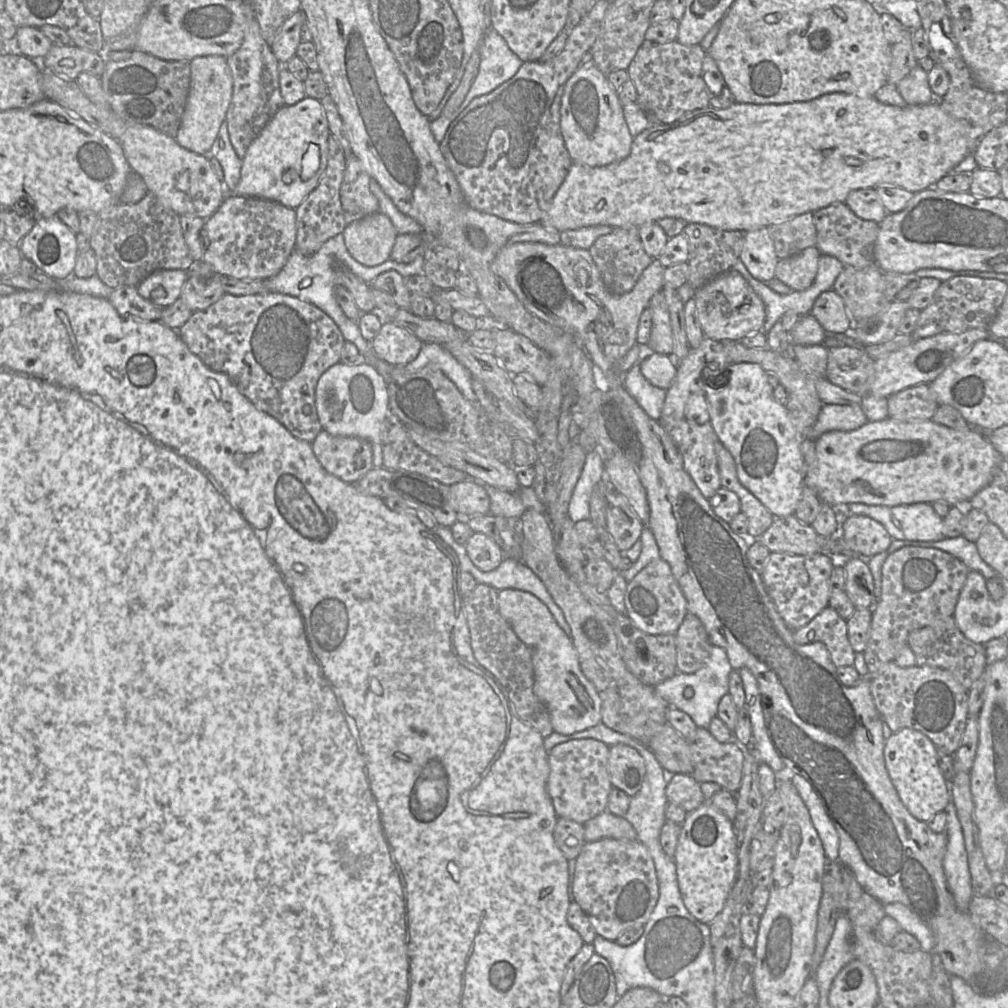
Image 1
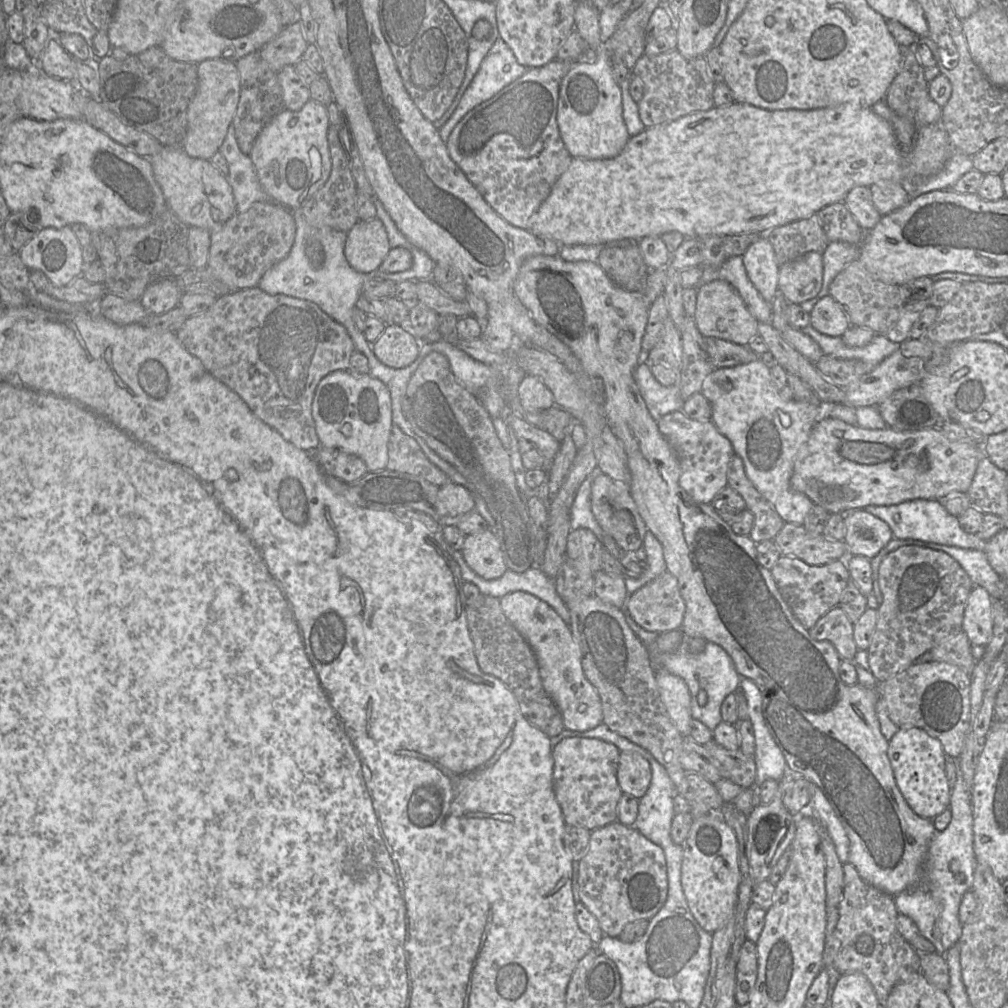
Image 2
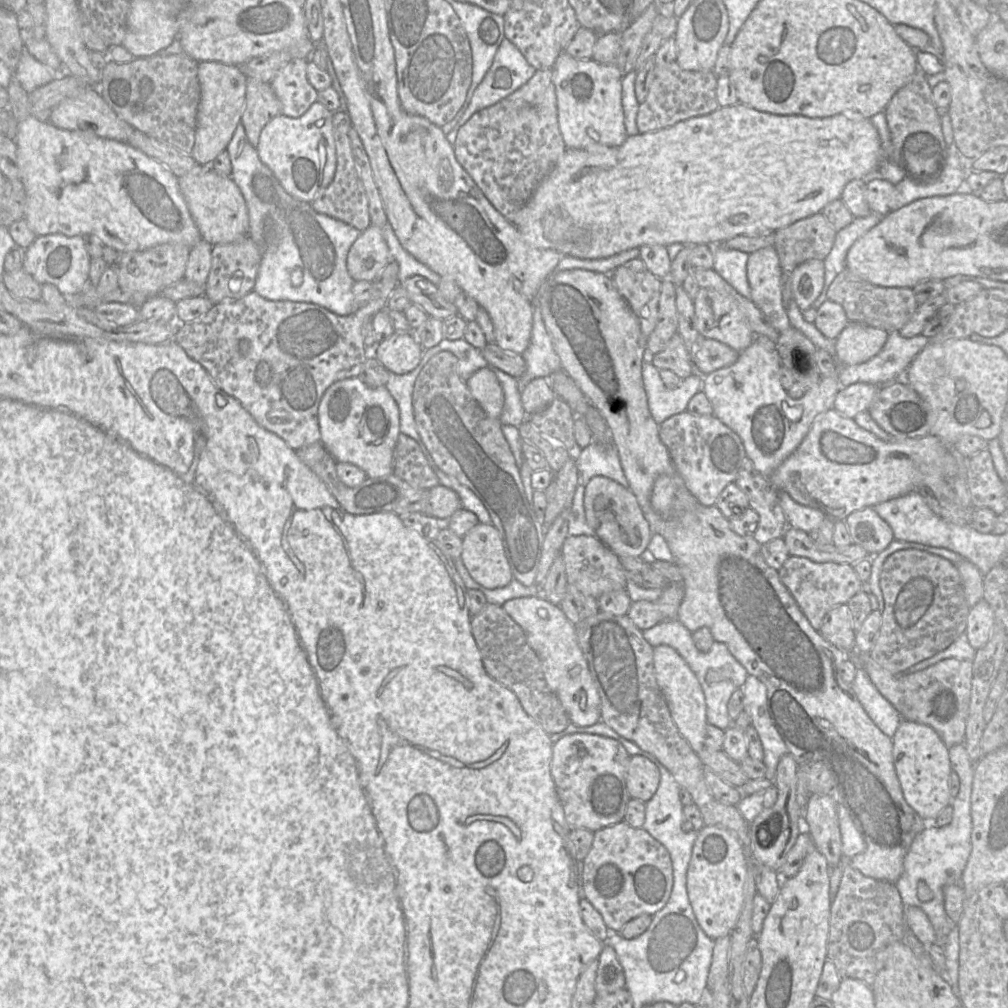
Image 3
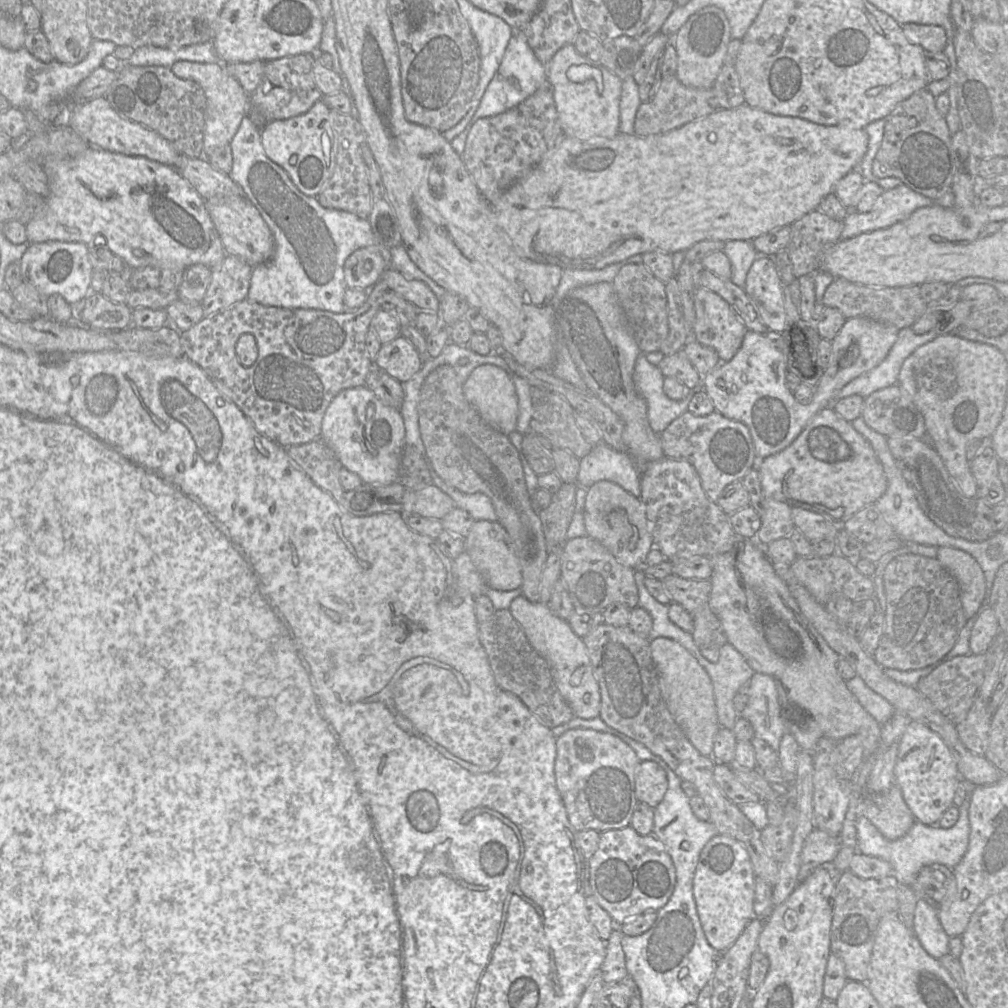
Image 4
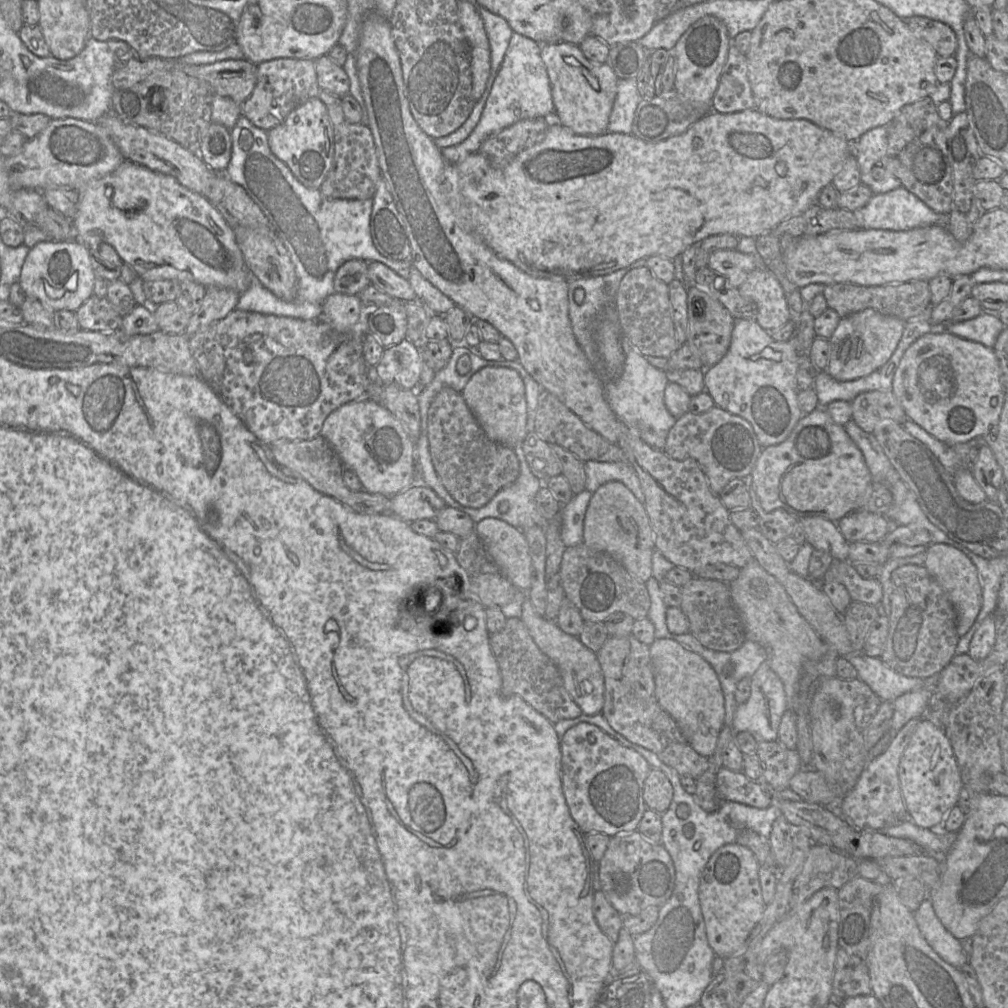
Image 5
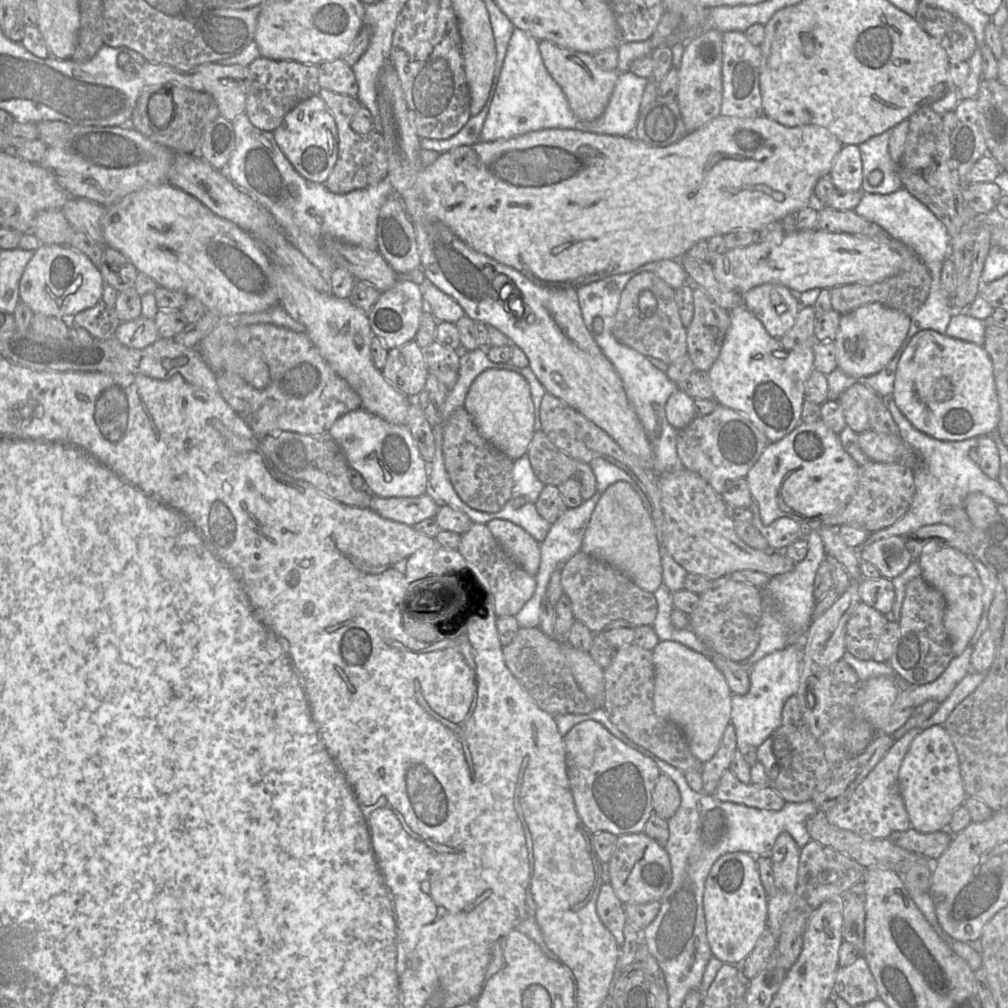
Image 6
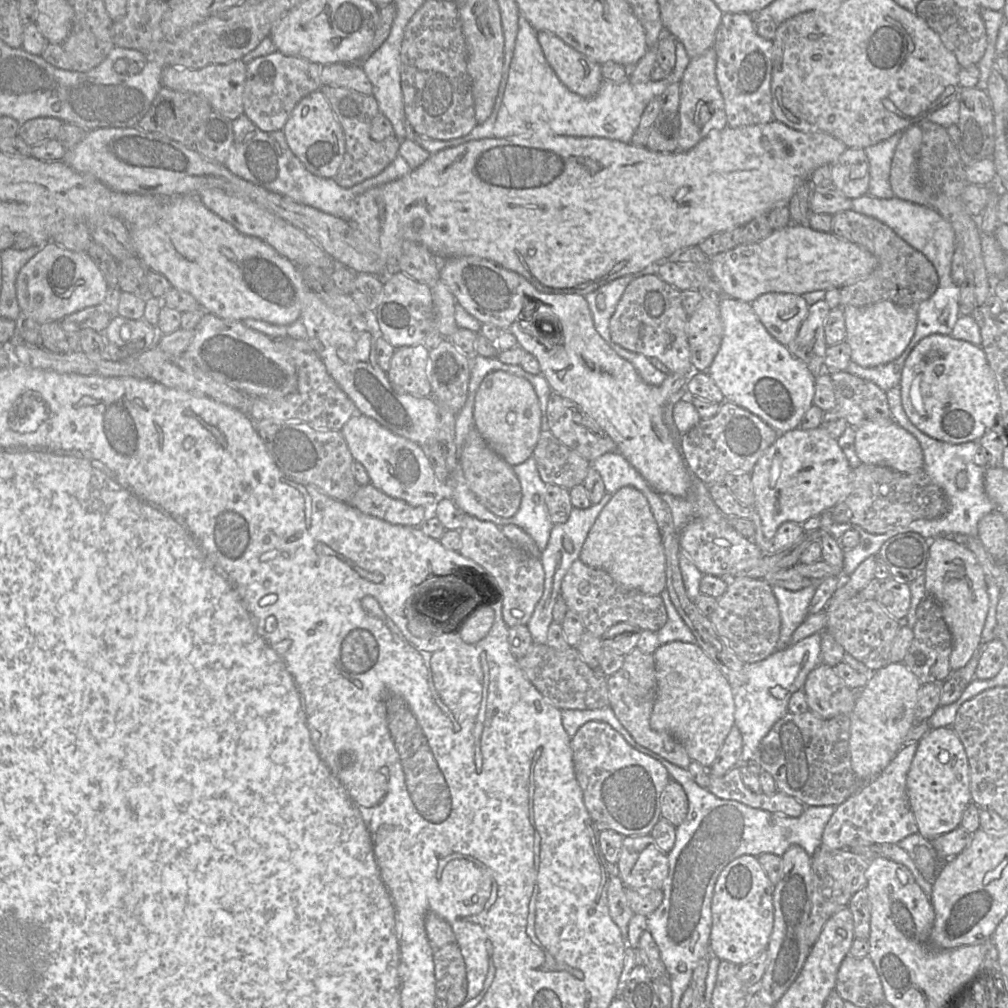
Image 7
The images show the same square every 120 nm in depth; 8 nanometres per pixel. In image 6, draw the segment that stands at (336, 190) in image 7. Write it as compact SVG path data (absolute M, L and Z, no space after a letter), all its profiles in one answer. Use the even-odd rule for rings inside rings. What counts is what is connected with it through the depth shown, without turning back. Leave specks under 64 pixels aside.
M245 113L232 121L235 148L226 166L227 177L234 185L246 188L275 219L291 243L319 270L330 284L337 268L326 252L326 239L336 239L368 250L377 249L376 229L380 210L394 192L386 177L379 183L346 194L335 194L325 184L301 176L277 145L271 131L253 126Z

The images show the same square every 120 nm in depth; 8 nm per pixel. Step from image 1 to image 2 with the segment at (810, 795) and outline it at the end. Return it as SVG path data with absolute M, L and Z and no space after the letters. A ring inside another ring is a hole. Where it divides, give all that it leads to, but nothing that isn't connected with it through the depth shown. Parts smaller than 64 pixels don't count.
M816 788L813 791L806 814L810 814L825 829L834 843L840 862L846 863L849 854L849 839L840 820L820 789Z

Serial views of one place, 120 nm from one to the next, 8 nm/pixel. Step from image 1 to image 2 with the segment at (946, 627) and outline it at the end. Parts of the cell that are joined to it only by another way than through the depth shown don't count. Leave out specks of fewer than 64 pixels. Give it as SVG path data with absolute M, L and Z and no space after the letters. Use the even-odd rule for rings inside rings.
M964 631L949 635L923 654L922 662L946 662L956 665L971 676L976 660L972 655L972 643Z

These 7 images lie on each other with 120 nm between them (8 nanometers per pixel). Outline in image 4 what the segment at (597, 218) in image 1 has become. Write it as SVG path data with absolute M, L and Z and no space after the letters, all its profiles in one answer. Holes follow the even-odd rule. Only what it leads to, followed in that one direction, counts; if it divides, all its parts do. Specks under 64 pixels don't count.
M746 103L731 109L719 109L701 119L695 119L679 128L657 135L638 136L617 134L614 138L595 138L580 141L563 135L550 149L540 163L523 178L506 190L492 209L501 229L510 239L520 255L541 264L557 265L564 269L599 270L621 262L637 254L664 252L673 254L686 251L697 242L713 240L753 239L774 229L792 225L804 215L819 208L823 198L834 192L836 183L853 169L858 169L868 148L868 135L865 129L847 126L825 126L806 119L781 116L750 107Z

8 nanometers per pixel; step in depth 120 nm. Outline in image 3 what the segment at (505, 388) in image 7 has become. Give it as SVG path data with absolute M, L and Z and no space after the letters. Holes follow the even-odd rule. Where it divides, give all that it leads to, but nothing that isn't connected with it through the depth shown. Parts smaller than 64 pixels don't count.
M489 368L479 369L469 378L466 385L485 413L491 418L499 419L505 398L495 373Z

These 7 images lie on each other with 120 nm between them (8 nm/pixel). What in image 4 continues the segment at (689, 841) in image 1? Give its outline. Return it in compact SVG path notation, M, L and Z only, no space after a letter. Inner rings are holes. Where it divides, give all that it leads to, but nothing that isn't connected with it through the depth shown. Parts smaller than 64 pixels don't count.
M718 834L700 853L693 880L698 917L709 944L719 953L726 951L754 918L756 876L744 846L727 835Z

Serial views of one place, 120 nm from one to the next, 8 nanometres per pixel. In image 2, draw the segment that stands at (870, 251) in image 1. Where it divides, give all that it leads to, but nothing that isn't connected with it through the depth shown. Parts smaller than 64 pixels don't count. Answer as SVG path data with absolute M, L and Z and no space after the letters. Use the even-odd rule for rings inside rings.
M843 202L822 208L817 214L820 224L830 242L840 241L860 245L864 231Z

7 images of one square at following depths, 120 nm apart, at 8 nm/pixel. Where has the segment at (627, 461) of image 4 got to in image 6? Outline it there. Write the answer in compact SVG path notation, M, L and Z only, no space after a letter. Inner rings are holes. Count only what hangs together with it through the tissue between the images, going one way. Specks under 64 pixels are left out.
M602 458L593 459L589 465L596 477L597 493L603 493L610 485L618 481L625 481L638 493L644 506L652 515L652 507L648 497L639 485L623 469Z

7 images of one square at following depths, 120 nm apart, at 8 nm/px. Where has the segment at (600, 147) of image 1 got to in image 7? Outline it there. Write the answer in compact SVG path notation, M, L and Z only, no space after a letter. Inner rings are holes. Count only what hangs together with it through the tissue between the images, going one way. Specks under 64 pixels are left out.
M537 32L537 40L549 66L571 92L584 98L590 98L598 92L604 80L600 64L550 32Z

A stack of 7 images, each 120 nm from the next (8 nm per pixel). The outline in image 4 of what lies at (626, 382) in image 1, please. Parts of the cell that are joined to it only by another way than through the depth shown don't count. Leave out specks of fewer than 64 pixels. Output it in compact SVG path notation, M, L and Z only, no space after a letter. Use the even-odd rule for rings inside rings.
M641 354L635 363L633 382L647 402L647 416L652 430L660 435L677 417L688 411L689 402L698 389L687 389L681 400L672 400L663 390L664 375Z

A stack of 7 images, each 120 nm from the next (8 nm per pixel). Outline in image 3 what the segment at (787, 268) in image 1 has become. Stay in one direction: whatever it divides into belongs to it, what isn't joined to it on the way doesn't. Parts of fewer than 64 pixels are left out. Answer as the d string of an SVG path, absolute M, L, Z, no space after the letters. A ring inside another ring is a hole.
M807 260L790 274L792 299L803 312L817 299L824 284L824 261Z

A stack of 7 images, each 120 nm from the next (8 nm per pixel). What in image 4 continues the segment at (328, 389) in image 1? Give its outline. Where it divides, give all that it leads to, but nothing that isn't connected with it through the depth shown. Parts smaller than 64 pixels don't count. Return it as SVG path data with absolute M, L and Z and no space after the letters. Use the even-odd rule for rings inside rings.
M365 385L356 387L356 388L343 390L331 401L328 408L326 409L325 415L322 420L320 438L332 450L332 452L334 453L338 461L340 462L341 466L343 468L346 468L350 472L357 474L360 477L360 479L363 481L363 483L372 484L372 485L389 485L399 480L400 457L401 457L402 450L406 444L403 417L400 413L400 410L397 410L393 407L390 407L382 403L375 396L375 394Z

